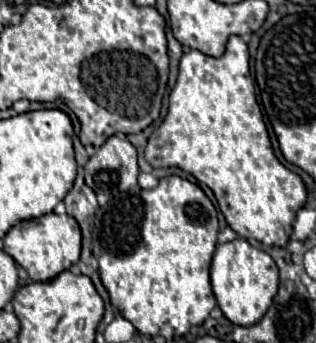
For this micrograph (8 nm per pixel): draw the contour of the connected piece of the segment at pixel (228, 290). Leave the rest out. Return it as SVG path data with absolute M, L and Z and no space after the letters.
M240 238L216 246L210 266L210 278L218 308L236 326L254 326L256 322L260 322L278 290L276 262L264 250Z

